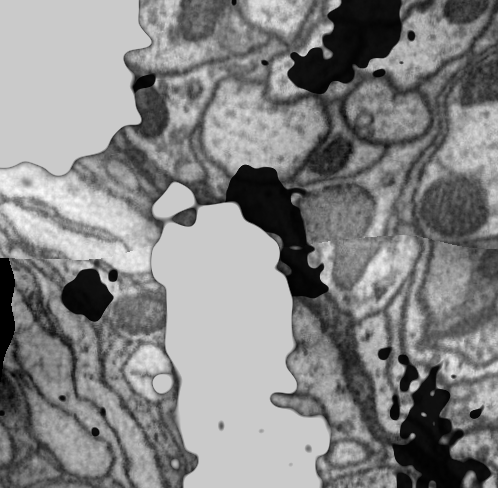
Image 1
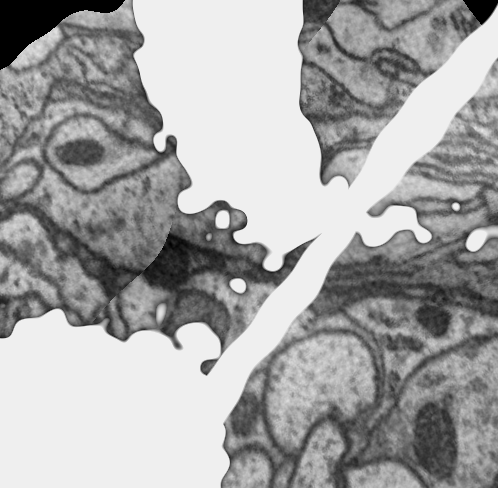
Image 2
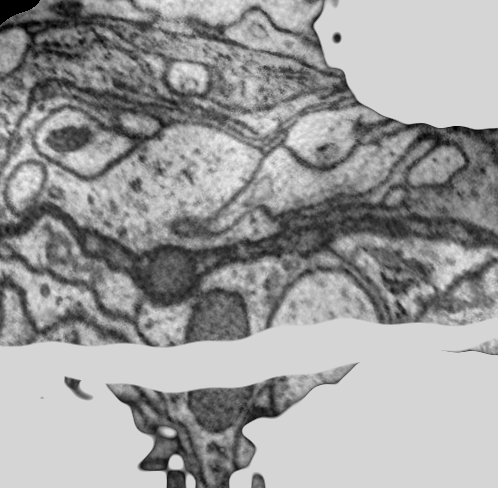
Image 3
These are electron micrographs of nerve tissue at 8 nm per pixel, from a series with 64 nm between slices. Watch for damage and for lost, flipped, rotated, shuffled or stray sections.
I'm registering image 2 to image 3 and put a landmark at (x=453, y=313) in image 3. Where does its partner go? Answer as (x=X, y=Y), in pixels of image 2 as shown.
(x=439, y=380)

